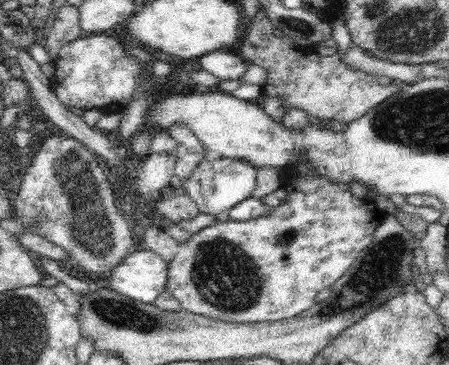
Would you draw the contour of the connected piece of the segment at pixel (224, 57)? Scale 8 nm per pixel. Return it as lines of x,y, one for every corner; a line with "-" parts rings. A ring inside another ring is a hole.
229,49
210,51
195,59
202,69
213,73
217,79
239,79
247,70
252,69
251,63
244,62

